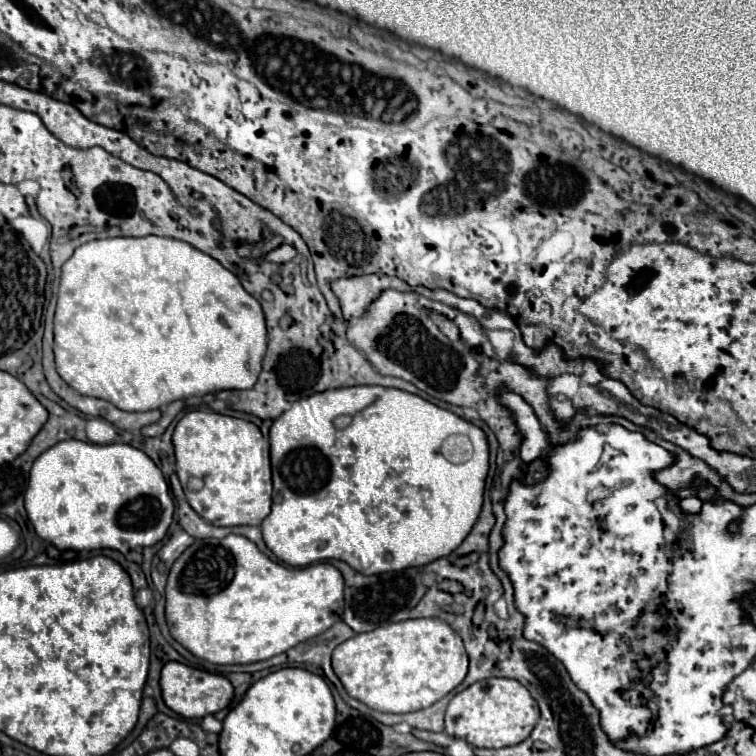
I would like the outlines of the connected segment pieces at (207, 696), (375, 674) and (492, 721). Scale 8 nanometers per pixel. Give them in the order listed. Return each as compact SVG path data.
M168 661L162 667L160 687L162 687L164 703L172 711L176 711L178 715L188 717L188 719L200 719L204 715L212 715L212 713L228 707L228 703L232 701L232 695L234 695L234 687L224 675L216 675L216 673L208 673L208 671L202 671L196 667L188 667L178 661Z
M438 618L408 619L358 633L340 643L332 653L332 669L346 693L374 711L410 713L426 709L452 689L468 673L464 643L452 627Z
M482 679L468 689L456 693L446 709L446 733L466 739L474 747L500 749L522 743L540 719L538 703L528 689L514 679Z

